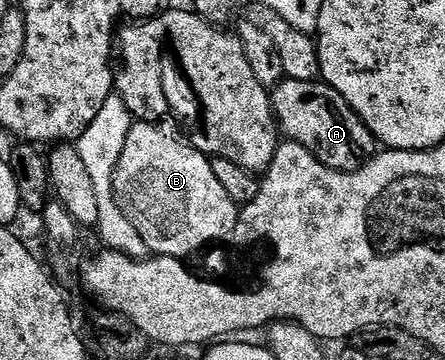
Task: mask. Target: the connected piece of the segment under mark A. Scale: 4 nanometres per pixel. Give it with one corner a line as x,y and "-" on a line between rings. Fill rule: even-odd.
318,79
316,81
281,82
272,90
273,115
280,132
288,140
298,141
319,163
340,173
350,173
366,168
369,160
379,150
379,142
373,132
365,126
363,119
332,87

